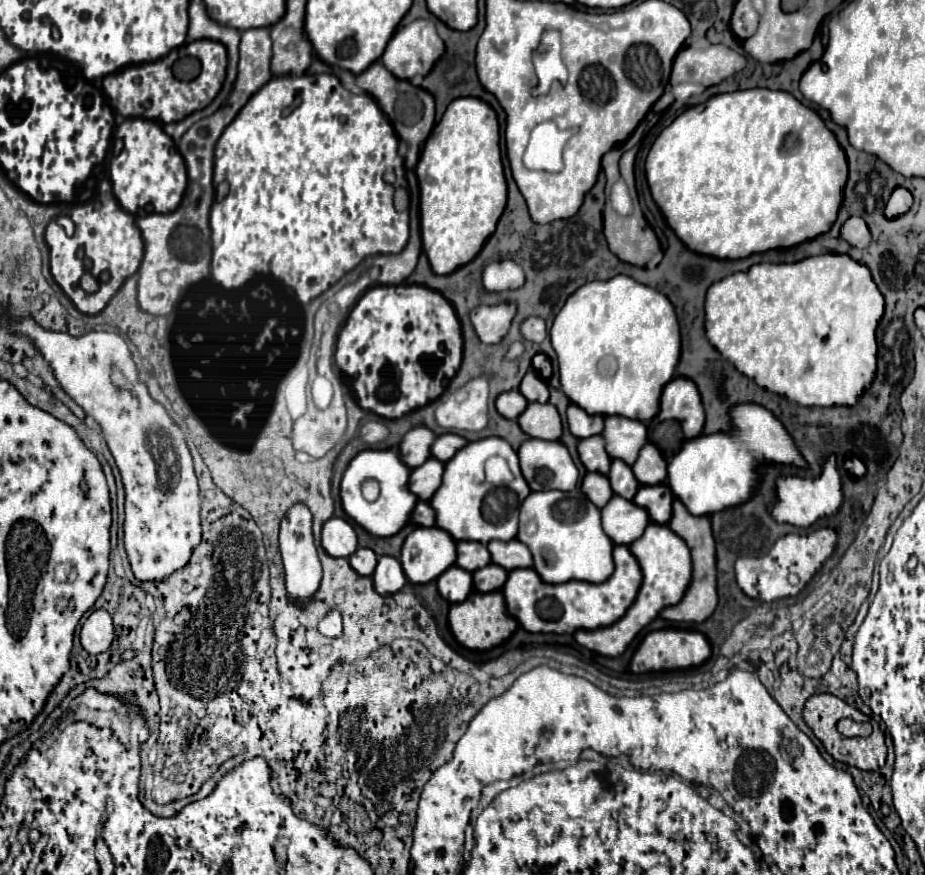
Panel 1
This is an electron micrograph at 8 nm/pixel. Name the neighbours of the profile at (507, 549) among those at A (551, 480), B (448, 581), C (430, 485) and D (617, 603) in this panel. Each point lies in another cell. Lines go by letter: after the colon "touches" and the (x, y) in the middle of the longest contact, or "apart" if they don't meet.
A: apart
B: apart
C: apart
D: touches (520, 568)

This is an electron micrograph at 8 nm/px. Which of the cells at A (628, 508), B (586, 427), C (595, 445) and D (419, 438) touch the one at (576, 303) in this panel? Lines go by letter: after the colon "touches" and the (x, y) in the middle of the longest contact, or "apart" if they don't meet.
A: apart
B: touches (585, 410)
C: apart
D: apart

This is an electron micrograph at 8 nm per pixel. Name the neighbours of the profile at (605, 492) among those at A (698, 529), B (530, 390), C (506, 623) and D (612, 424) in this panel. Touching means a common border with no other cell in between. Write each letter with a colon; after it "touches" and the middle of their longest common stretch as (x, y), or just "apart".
A: apart
B: apart
C: apart
D: apart

